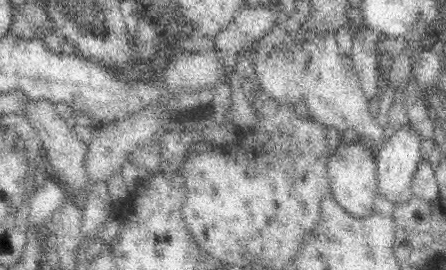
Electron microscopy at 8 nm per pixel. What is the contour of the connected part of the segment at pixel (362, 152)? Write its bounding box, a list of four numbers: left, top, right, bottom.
[327,142,378,218]

